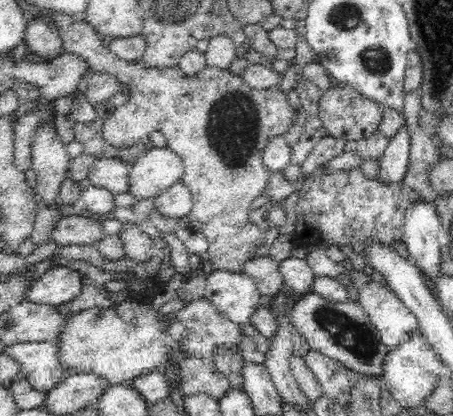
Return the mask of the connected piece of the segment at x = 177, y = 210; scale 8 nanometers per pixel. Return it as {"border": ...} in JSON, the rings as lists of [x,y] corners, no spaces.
{"border":[[[181,181],[174,183],[154,199],[154,207],[165,217],[172,217],[178,221],[187,219],[193,207],[190,189]]]}

